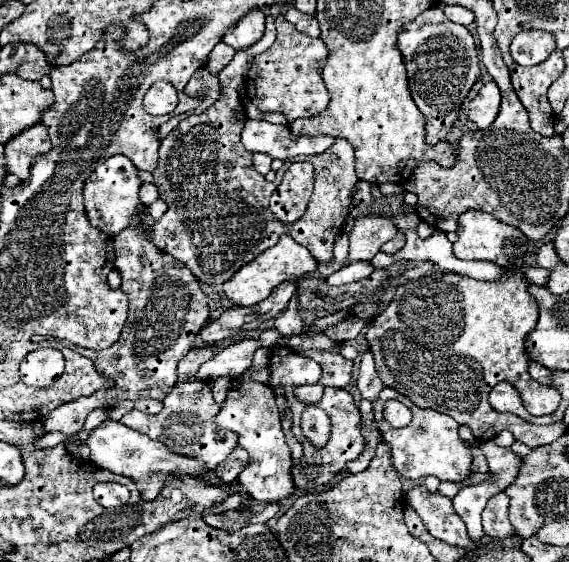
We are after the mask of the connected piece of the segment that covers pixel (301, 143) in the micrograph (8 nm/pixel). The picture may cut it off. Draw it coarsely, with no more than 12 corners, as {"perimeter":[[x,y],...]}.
{"perimeter":[[247,119],[241,143],[273,159],[317,155],[333,137],[295,137],[287,125]]}

